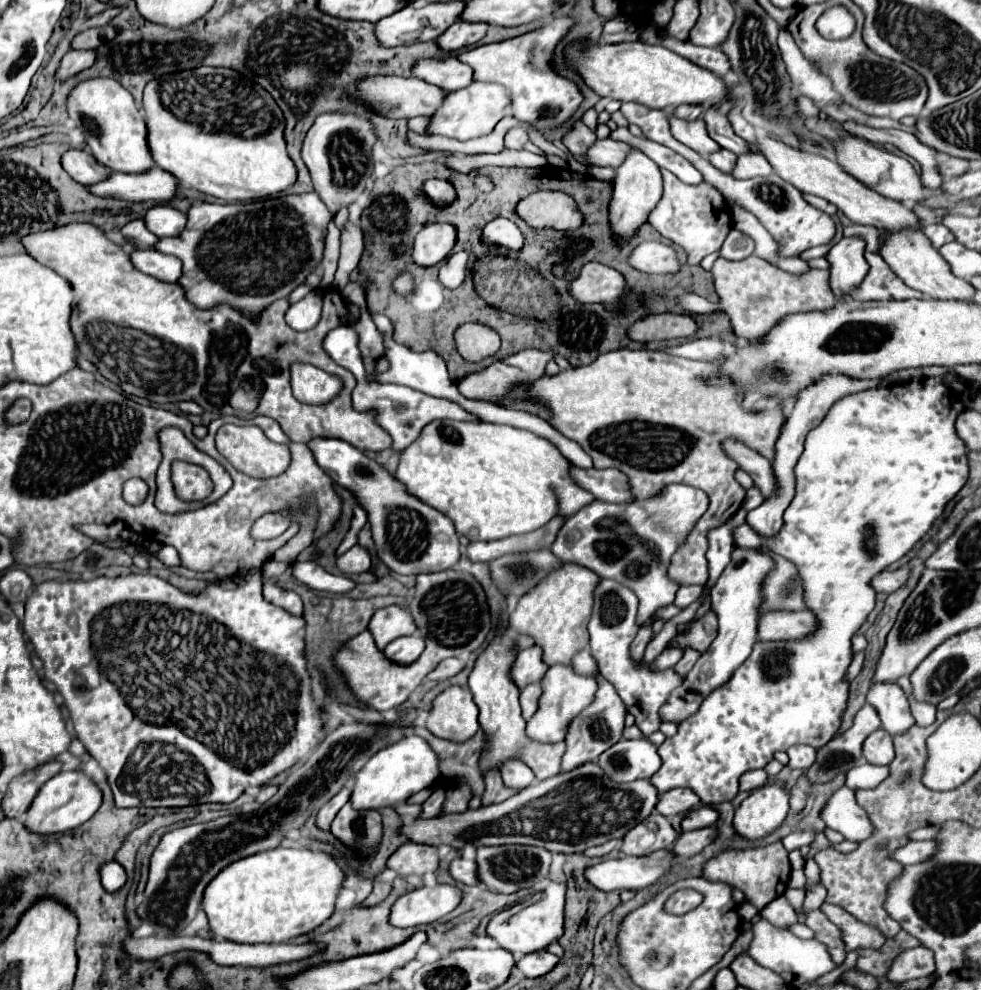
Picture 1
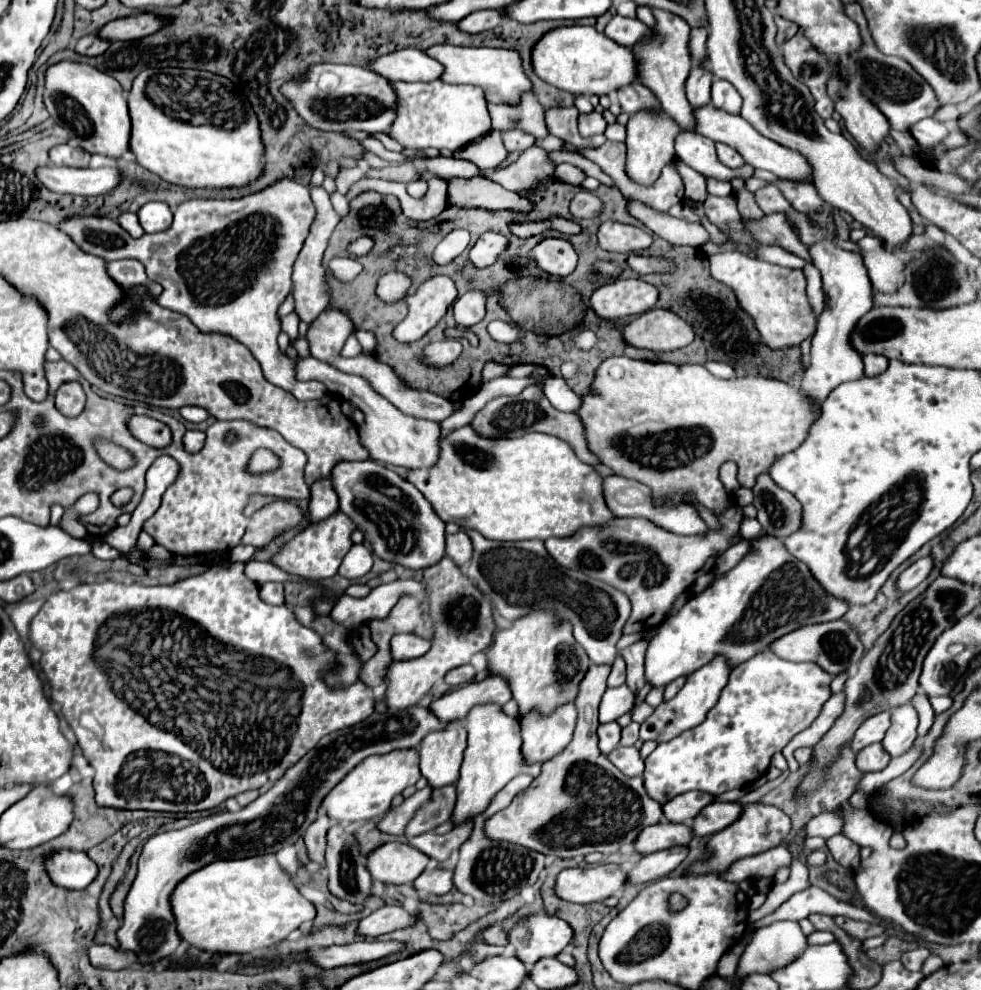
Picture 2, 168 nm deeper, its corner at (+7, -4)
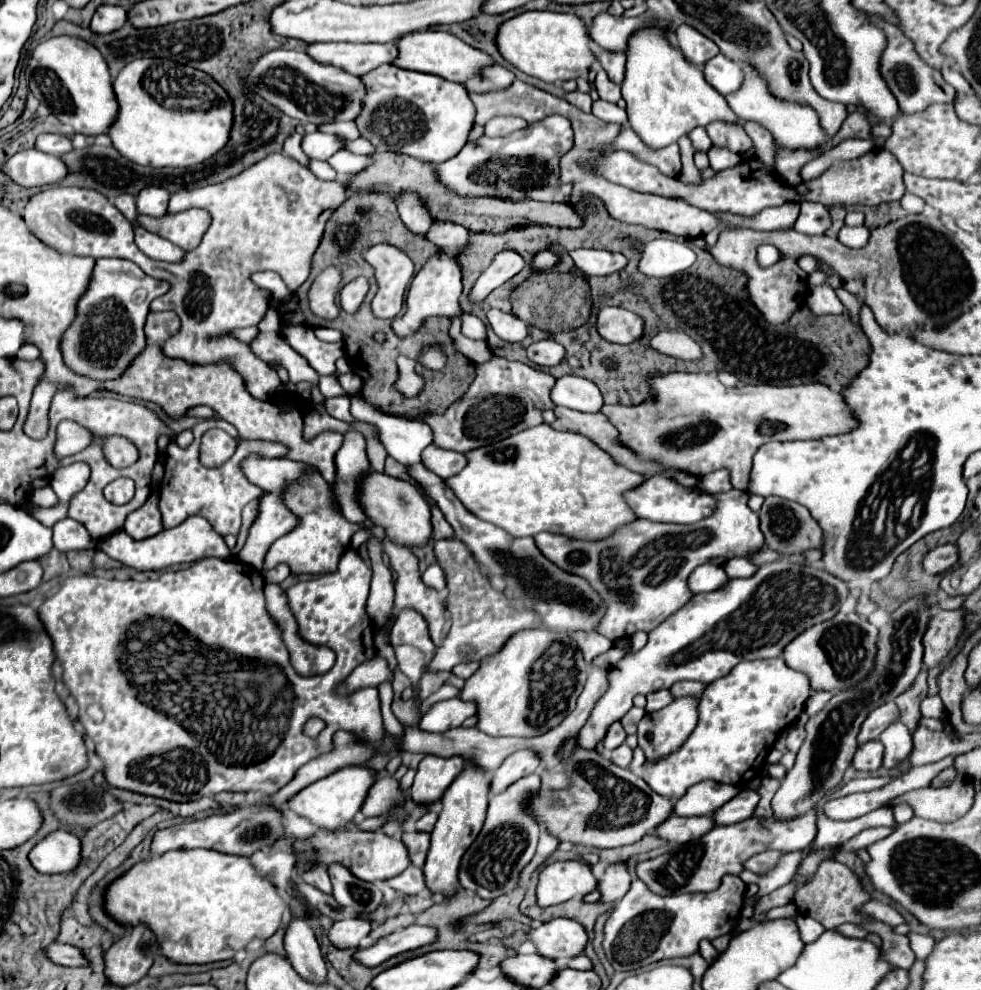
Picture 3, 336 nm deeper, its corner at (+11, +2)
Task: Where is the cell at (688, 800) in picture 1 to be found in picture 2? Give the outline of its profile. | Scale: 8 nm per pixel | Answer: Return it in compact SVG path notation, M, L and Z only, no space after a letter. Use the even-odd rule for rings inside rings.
M703 792L679 794L679 798L673 798L671 802L663 804L663 812L669 822L687 822L693 820L713 800L715 800L713 794L703 794Z

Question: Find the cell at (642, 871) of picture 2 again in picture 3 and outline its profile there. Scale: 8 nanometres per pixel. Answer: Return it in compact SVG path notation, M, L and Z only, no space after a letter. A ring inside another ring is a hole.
M617 862L607 868L603 878L599 880L599 892L603 902L617 902L621 900L631 886L631 872L627 862Z

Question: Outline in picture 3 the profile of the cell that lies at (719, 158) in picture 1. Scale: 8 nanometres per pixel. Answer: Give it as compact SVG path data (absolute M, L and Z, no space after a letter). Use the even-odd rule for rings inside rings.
M713 122L705 130L707 130L713 146L727 148L727 150L731 150L735 154L743 154L743 152L747 152L753 146L751 138L745 134L743 126L739 126L739 124Z

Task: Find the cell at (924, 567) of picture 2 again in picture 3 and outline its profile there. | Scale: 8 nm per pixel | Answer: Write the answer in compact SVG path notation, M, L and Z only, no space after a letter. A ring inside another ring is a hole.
M943 544L943 546L935 546L933 550L929 550L923 560L923 570L927 574L939 574L951 566L957 564L957 548L953 544Z

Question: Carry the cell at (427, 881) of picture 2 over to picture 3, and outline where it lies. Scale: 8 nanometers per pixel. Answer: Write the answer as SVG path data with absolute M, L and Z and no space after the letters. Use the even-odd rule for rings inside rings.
M413 864L403 874L389 878L387 886L391 886L397 892L403 892L403 894L421 894L427 888L427 884L423 880L423 870L415 868Z

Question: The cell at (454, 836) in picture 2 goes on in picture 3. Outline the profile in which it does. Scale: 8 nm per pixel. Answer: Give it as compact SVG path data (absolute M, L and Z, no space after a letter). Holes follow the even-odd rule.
M407 830L407 832L403 832L401 840L403 840L403 844L409 850L411 864L415 864L415 866L421 868L425 864L427 850L429 850L429 834L417 832L417 830Z

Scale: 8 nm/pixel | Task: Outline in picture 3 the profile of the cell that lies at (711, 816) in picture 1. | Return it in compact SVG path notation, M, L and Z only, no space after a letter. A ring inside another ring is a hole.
M741 790L739 796L723 804L723 808L719 808L713 814L713 820L715 824L735 824L735 822L747 820L753 816L757 802L759 802L759 794L755 790Z

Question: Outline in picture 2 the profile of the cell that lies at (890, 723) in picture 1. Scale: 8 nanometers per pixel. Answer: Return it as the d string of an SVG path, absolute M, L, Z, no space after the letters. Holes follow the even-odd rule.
M911 704L899 706L891 712L891 728L883 738L883 748L891 758L905 754L917 738L917 712Z

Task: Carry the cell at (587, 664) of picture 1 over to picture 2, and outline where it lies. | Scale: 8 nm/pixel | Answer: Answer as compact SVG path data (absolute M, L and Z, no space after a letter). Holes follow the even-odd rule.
M593 664L589 668L587 678L583 678L579 686L579 698L575 700L579 716L573 740L561 754L543 764L543 772L525 792L521 792L521 796L515 796L507 810L501 810L485 822L489 838L515 842L541 854L575 858L591 852L613 854L623 844L635 842L645 826L661 822L663 808L659 802L649 798L641 776L609 778L611 768L601 766L611 764L597 748L597 708L607 688L605 682L609 672L611 666L605 664Z

